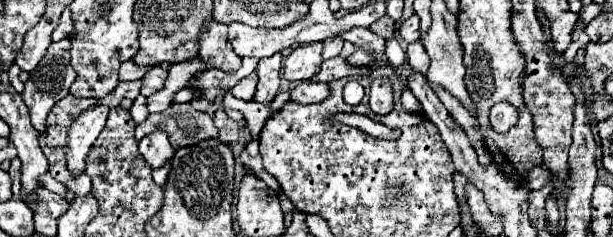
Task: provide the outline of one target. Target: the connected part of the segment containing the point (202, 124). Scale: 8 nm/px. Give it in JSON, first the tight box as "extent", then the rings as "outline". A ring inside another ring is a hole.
{"extent":[136,103,218,149],"outline":[[[188,103],[150,115],[142,125],[136,125],[136,139],[144,139],[154,129],[166,131],[174,149],[196,145],[206,139],[218,139],[218,129],[212,119],[206,113],[192,109]]]}

